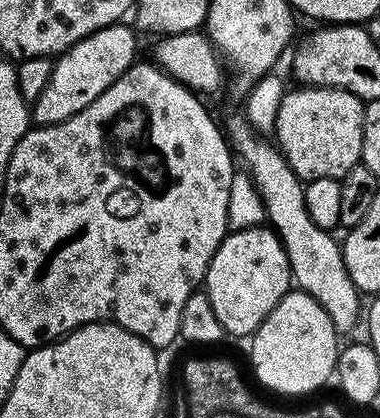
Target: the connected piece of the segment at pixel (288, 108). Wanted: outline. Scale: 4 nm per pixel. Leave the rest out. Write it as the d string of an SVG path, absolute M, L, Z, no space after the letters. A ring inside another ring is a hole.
M294 87L291 91L283 92L282 102L280 103L280 111L276 115L276 123L274 124L273 136L278 136L276 145L281 150L281 154L286 158L292 171L298 176L303 183L315 181L316 179L328 179L329 177L343 178L348 171L352 171L352 167L356 167L362 160L362 128L364 127L364 103L356 95L352 95L343 89L319 89L317 87Z

